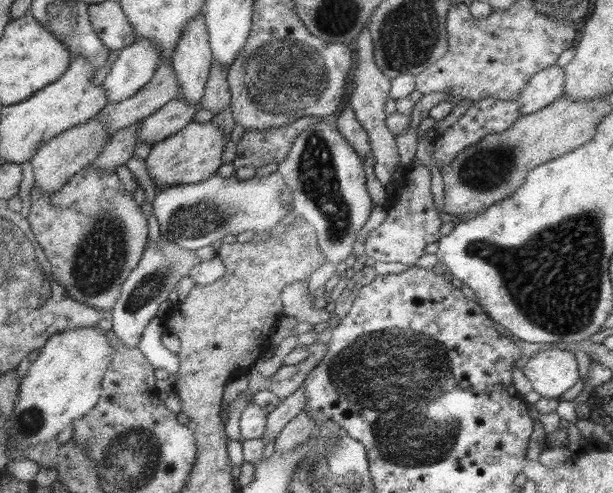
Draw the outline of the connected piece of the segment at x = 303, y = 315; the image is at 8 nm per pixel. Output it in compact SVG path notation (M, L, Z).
M304 280L285 285L280 293L283 316L294 318L299 322L316 323L328 321L332 315L326 309L315 310L310 307L308 283Z

